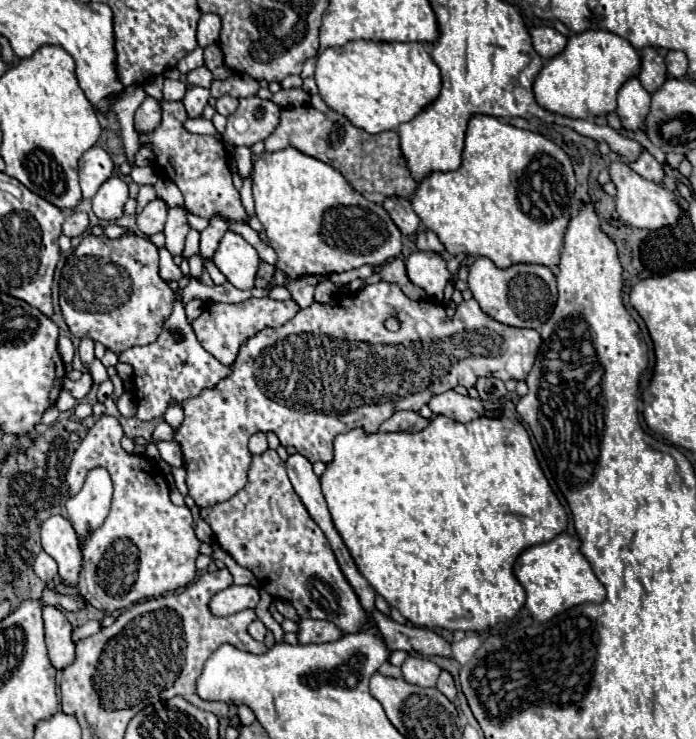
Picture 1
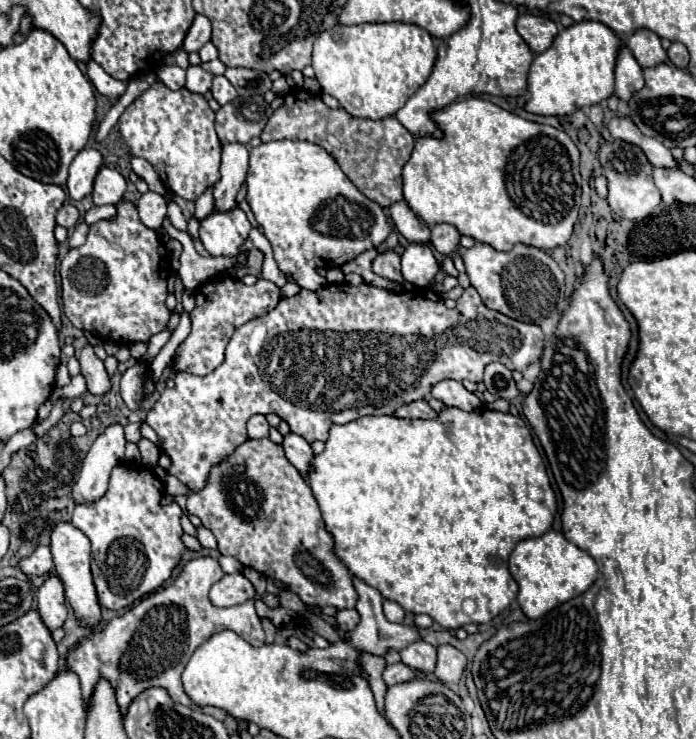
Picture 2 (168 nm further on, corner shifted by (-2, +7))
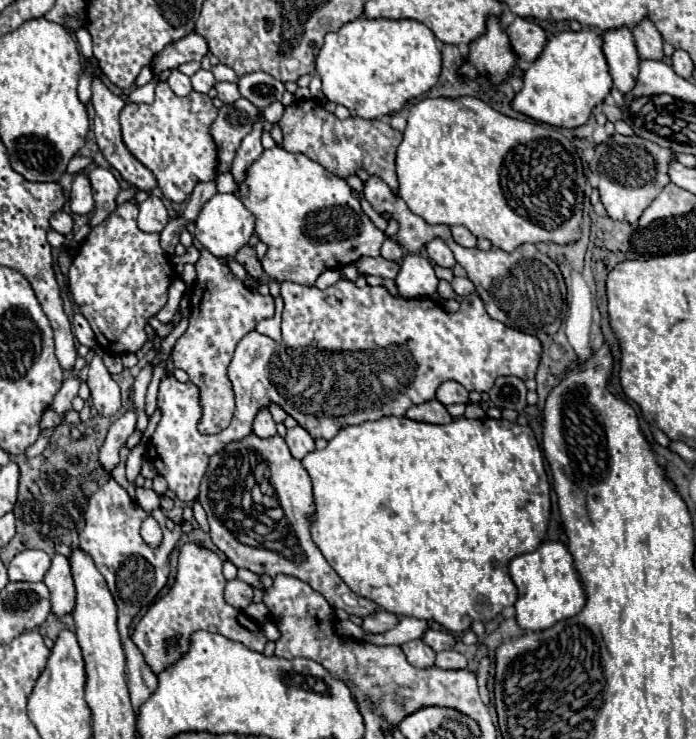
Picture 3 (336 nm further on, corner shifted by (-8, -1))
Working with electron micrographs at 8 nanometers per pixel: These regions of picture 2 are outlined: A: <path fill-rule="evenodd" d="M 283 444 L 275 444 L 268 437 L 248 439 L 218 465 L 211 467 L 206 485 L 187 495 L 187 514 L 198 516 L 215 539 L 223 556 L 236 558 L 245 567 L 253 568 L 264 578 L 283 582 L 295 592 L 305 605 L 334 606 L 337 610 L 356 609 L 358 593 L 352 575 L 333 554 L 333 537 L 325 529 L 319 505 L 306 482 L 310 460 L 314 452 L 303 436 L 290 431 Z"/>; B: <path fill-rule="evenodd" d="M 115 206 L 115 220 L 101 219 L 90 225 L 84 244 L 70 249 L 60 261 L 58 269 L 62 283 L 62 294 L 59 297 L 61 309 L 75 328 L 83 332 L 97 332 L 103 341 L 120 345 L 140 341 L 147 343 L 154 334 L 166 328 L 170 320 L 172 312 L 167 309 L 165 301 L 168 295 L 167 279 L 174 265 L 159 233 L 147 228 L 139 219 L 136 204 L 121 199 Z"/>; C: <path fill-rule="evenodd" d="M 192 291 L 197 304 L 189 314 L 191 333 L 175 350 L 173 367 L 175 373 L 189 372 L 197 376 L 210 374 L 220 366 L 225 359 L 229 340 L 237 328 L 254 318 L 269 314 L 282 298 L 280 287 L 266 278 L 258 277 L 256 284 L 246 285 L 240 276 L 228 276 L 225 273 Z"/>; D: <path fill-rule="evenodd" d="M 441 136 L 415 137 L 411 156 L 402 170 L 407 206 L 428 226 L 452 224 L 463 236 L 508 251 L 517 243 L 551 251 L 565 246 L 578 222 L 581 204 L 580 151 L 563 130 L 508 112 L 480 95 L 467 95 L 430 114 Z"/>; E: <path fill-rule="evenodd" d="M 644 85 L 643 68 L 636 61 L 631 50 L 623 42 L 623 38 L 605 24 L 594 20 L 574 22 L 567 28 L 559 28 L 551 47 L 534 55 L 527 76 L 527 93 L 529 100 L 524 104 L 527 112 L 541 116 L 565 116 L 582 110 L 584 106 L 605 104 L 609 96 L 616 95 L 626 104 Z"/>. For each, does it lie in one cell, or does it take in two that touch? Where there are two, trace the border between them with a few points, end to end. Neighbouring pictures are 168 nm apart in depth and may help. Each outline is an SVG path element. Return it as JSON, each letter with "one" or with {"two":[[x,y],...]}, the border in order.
{"A":{"two":[[282,445],[288,461],[306,478]]},"B":"one","C":"one","D":"one","E":{"two":[[623,42],[618,49],[614,62],[614,94]]}}

